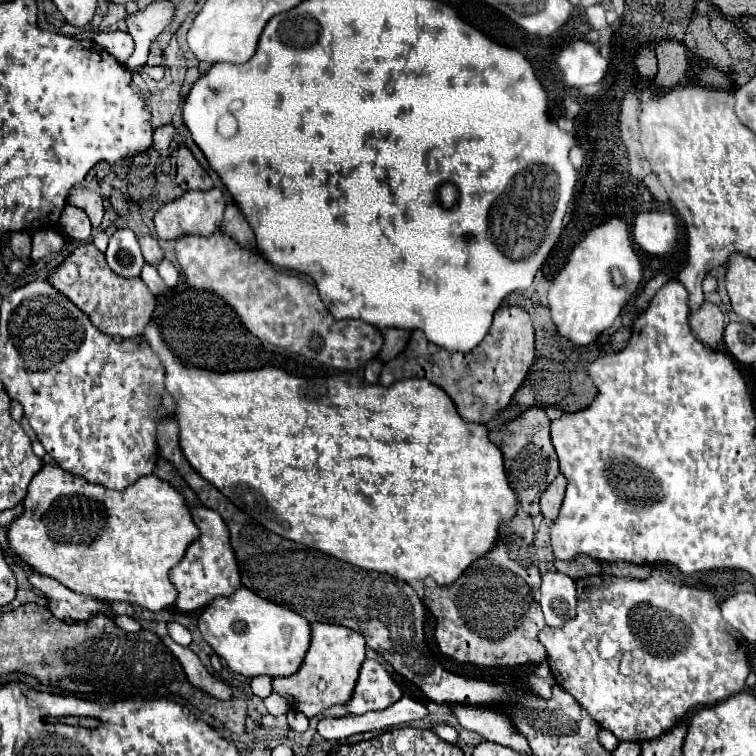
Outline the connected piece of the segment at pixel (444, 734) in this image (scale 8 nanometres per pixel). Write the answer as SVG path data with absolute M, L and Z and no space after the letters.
M432 724L430 730L432 730L438 738L444 738L446 742L456 744L456 740L458 740L458 732L456 732L452 726L448 726L448 724Z

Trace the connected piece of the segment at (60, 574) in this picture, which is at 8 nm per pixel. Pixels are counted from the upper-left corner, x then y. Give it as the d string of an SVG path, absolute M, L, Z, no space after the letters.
M46 464L32 478L24 512L8 528L8 558L22 560L32 572L56 578L66 588L108 602L130 602L162 610L176 602L168 570L176 566L186 546L198 538L184 498L154 474L126 490L108 490Z

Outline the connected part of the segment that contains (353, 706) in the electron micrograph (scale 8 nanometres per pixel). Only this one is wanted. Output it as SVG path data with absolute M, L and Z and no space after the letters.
M366 660L360 668L358 684L352 700L346 704L350 714L366 714L384 710L402 698L402 690L394 678L376 660Z

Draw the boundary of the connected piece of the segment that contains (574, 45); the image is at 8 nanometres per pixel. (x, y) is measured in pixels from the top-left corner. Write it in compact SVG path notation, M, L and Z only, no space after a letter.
M574 40L560 52L558 68L564 74L566 86L590 86L604 78L608 62L592 42Z

